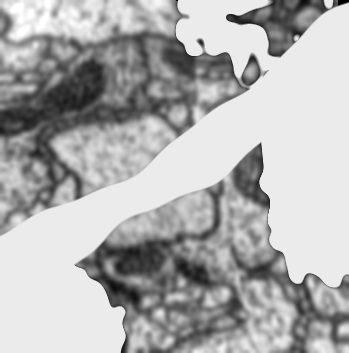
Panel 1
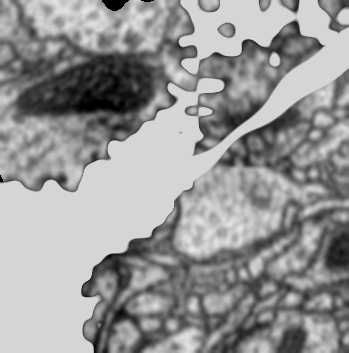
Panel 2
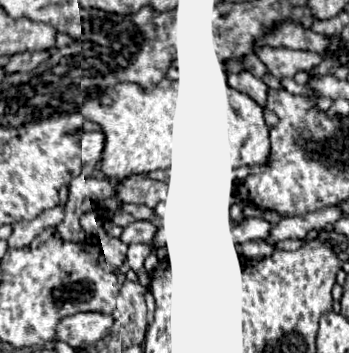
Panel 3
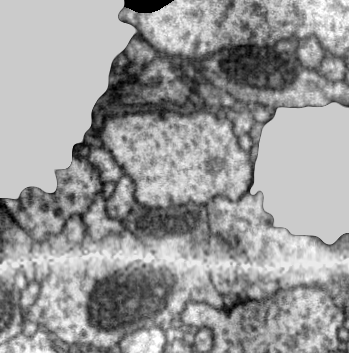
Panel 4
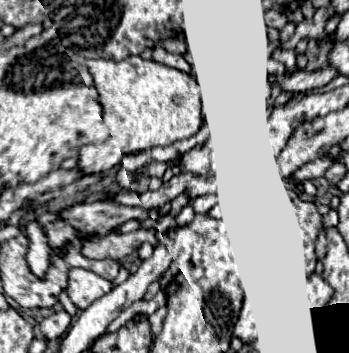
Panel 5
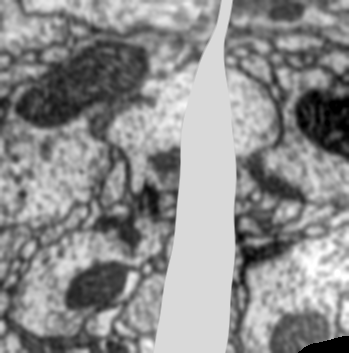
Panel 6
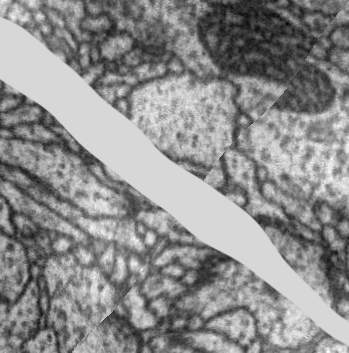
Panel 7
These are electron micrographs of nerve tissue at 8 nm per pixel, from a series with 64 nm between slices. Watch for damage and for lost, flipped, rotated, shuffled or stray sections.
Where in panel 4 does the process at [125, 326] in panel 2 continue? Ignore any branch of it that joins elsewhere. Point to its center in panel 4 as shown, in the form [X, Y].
[144, 347]

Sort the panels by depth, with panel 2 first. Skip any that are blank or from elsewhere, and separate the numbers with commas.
2, 5, 7, 3, 6, 1, 4

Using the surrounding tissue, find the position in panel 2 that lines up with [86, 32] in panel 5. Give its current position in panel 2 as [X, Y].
[117, 98]

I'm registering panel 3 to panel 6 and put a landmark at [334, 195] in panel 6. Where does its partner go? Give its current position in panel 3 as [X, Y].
[306, 214]

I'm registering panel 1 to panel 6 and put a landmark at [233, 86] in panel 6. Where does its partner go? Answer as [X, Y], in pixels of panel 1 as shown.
[154, 137]

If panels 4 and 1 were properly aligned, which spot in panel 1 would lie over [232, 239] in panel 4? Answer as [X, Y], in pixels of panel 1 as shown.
[198, 271]

